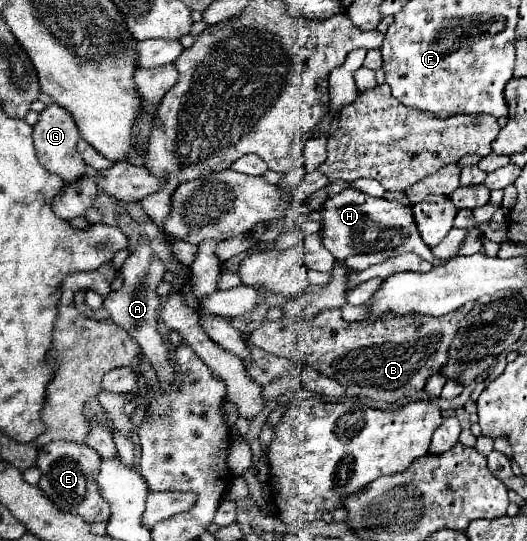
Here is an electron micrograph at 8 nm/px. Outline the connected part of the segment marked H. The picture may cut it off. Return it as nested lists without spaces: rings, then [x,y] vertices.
[[[358,189],[342,191],[334,197],[330,197],[322,205],[322,245],[334,255],[334,259],[344,263],[350,271],[362,271],[370,265],[382,263],[390,257],[396,257],[400,253],[416,253],[418,257],[440,265],[446,261],[440,261],[434,257],[430,247],[418,237],[418,229],[414,225],[412,209],[404,207],[398,201],[388,199],[376,199],[366,193],[360,193]]]

